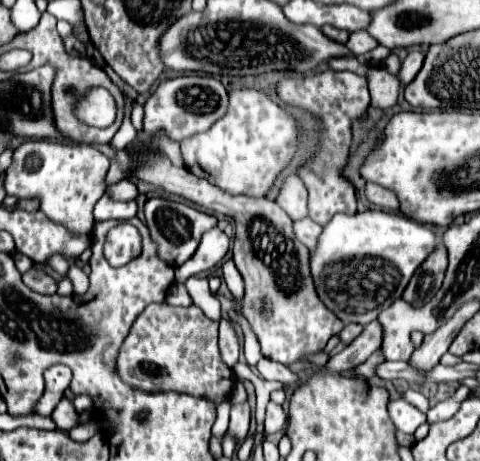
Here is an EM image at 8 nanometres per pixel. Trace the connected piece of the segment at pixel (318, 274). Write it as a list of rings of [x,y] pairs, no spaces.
[[[364,210],[354,216],[336,214],[326,226],[318,240],[316,252],[312,252],[310,258],[310,270],[316,282],[316,290],[320,300],[344,322],[356,322],[356,324],[370,324],[378,318],[380,310],[386,310],[394,300],[398,300],[408,286],[412,274],[418,270],[418,266],[436,250],[438,236],[426,228],[424,224],[410,220],[402,214],[390,214],[382,210]]]

